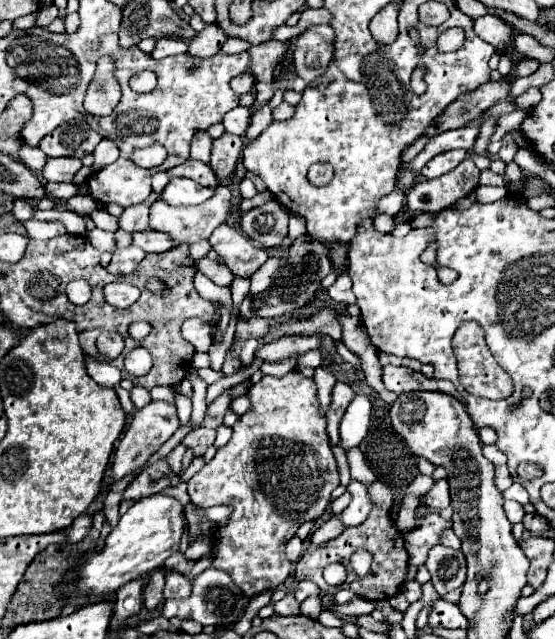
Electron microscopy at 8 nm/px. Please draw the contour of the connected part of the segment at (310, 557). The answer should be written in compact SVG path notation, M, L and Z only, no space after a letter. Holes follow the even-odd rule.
M380 480L368 484L368 496L372 500L372 512L368 514L368 518L354 526L354 528L346 528L338 538L322 544L322 546L308 546L302 554L302 558L296 562L296 572L294 572L294 578L298 582L302 580L310 580L314 582L324 594L330 594L334 596L338 590L352 590L356 596L360 598L366 598L366 600L388 600L392 596L396 596L406 580L406 568L408 568L408 554L406 554L406 548L404 548L404 536L400 534L400 530L396 528L396 522L390 518L390 508L394 504L394 496L390 492L390 488L386 484L382 484ZM356 550L368 550L374 558L374 564L368 572L368 576L364 576L362 580L358 580L358 576L350 570L350 556L352 552ZM332 562L340 562L346 570L348 570L348 576L346 576L346 582L340 584L340 586L330 586L326 584L326 580L322 578L322 570L332 564Z

